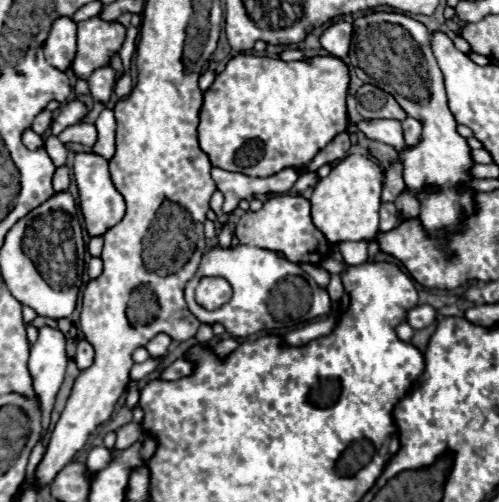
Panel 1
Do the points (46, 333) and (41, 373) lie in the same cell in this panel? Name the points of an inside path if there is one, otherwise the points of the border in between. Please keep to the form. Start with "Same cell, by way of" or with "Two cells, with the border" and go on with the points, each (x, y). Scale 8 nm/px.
Same cell, by way of (46, 374)

